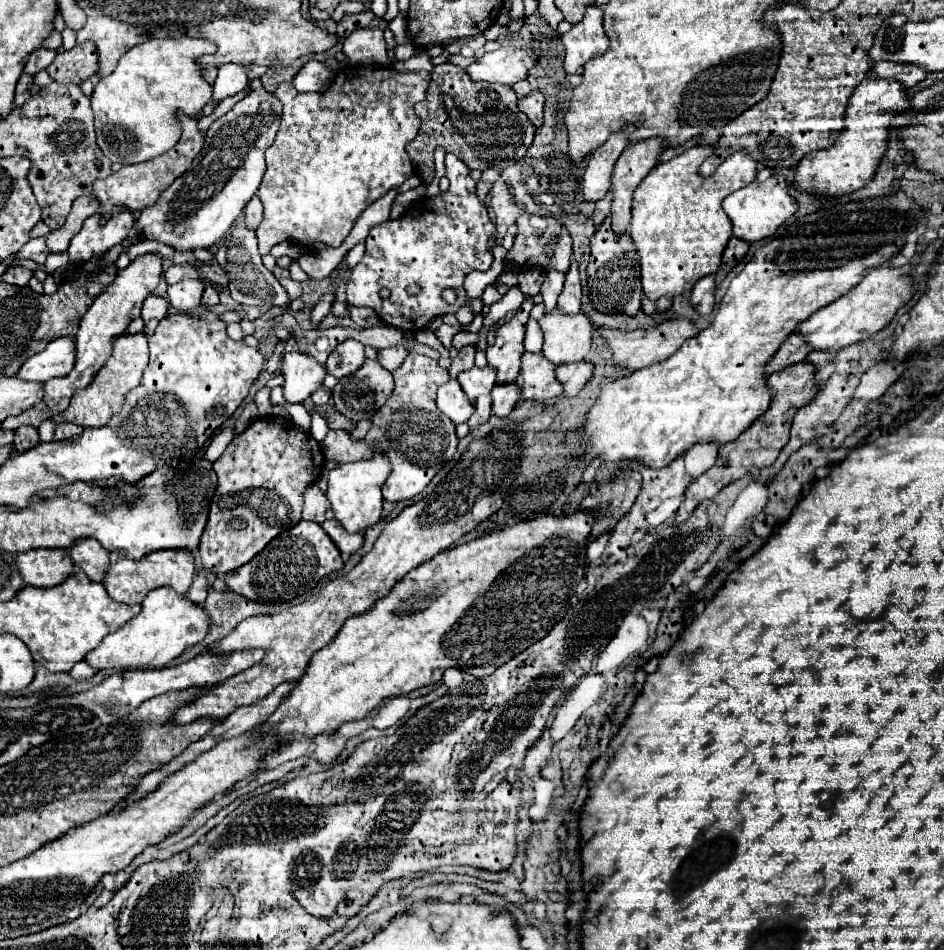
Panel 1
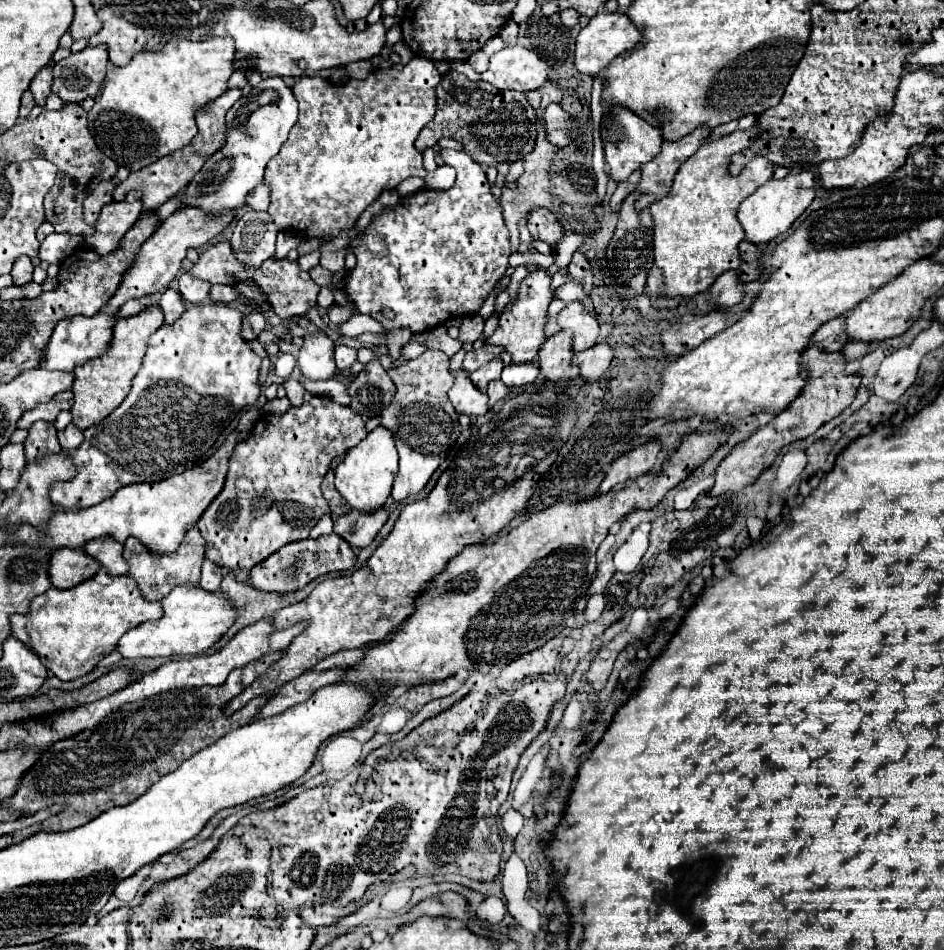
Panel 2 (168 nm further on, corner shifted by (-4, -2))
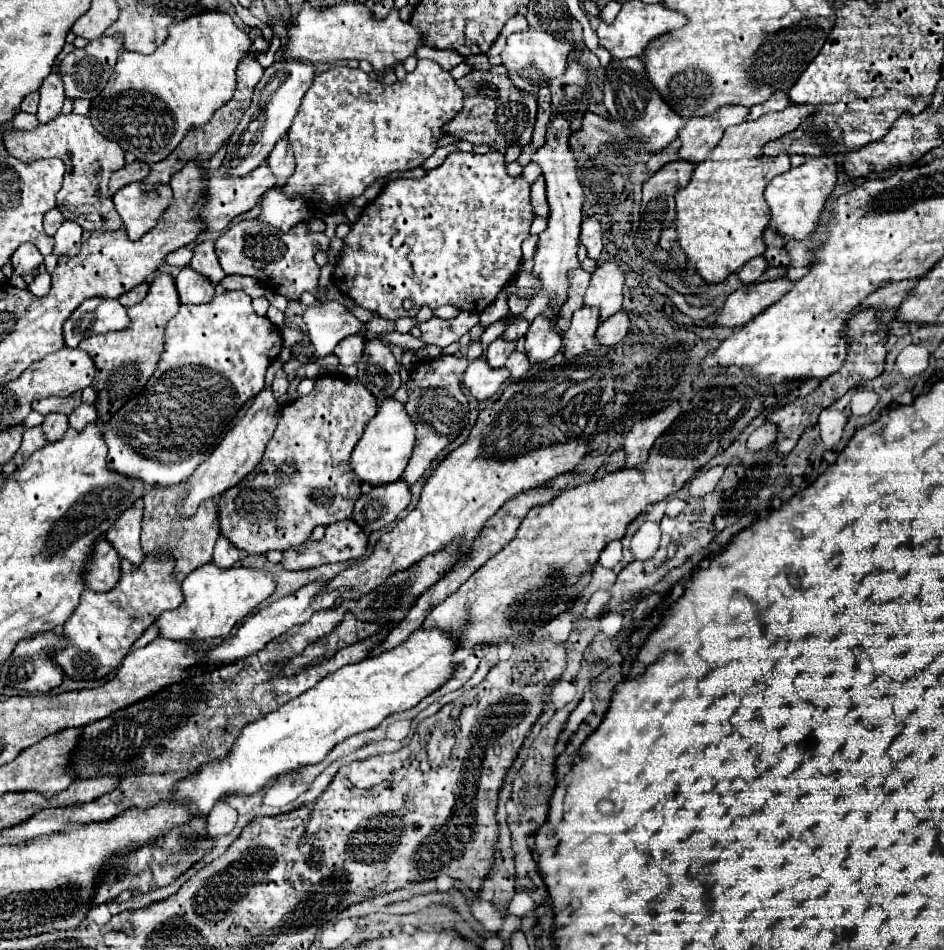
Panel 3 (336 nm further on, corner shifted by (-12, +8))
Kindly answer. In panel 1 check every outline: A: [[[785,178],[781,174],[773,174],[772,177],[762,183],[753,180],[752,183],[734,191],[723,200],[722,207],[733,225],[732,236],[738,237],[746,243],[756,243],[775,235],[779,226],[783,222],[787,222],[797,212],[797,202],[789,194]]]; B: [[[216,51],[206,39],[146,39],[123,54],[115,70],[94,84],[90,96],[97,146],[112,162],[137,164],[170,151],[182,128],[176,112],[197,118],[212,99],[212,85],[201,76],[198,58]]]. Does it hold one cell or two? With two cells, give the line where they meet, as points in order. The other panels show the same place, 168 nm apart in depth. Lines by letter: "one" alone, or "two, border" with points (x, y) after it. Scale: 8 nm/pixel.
A: one
B: one

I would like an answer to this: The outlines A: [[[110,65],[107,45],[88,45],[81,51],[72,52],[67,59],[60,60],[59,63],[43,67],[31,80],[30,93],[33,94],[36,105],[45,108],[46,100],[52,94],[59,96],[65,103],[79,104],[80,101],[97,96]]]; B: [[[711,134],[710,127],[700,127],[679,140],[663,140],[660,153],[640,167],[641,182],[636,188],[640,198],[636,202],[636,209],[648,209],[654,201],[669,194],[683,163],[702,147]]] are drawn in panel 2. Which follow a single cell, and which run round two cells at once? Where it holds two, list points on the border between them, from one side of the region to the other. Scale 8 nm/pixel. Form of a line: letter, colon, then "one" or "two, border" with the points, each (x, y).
A: two, border (52, 65), (52, 79), (52, 93)
B: one

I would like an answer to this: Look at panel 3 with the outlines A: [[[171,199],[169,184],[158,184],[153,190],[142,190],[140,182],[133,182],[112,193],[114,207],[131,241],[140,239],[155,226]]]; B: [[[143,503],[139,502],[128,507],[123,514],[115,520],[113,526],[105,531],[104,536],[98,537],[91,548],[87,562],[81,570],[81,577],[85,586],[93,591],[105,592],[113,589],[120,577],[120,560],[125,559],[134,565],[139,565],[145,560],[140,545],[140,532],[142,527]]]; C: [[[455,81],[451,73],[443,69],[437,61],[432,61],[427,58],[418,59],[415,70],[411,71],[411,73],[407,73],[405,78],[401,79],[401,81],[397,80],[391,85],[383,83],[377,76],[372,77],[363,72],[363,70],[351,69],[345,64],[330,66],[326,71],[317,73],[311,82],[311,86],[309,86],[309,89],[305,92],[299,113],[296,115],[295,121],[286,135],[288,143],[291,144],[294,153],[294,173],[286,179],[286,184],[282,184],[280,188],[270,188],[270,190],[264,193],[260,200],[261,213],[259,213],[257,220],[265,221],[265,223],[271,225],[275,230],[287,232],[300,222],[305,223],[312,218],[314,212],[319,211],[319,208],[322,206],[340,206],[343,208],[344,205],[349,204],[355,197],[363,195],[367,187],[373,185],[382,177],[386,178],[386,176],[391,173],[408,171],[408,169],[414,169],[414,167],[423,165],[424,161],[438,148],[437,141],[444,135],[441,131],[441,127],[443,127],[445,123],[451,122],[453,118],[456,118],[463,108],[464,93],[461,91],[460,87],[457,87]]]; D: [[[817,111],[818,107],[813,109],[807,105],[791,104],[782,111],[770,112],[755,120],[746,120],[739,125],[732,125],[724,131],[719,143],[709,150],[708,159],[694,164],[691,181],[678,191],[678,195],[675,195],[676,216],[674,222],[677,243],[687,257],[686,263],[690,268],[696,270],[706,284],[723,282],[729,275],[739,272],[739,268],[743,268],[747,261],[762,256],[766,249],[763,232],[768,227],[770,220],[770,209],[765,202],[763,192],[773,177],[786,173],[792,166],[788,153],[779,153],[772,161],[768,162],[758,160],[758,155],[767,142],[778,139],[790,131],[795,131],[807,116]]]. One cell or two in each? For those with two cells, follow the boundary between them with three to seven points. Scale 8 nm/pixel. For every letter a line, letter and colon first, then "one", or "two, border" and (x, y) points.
A: one
B: two, border (103, 537), (117, 552), (120, 559)
C: two, border (280, 187), (286, 196), (290, 198), (300, 197), (314, 211)
D: one

